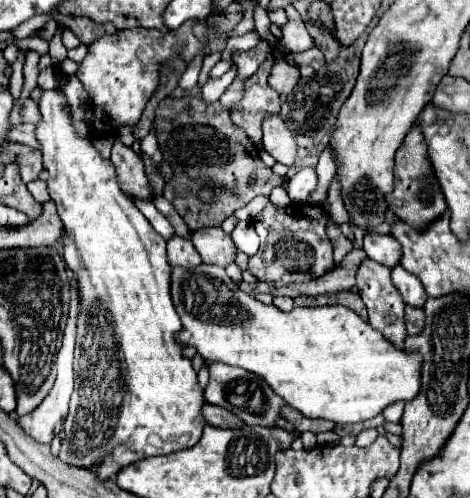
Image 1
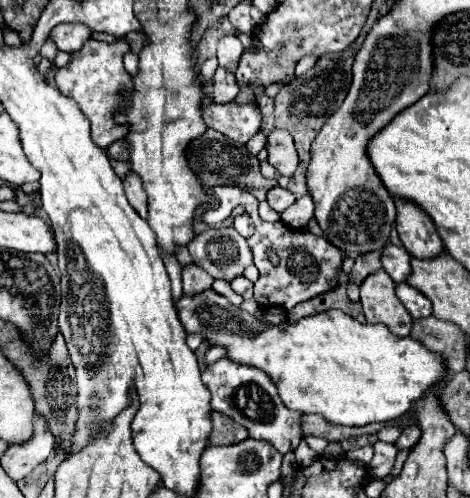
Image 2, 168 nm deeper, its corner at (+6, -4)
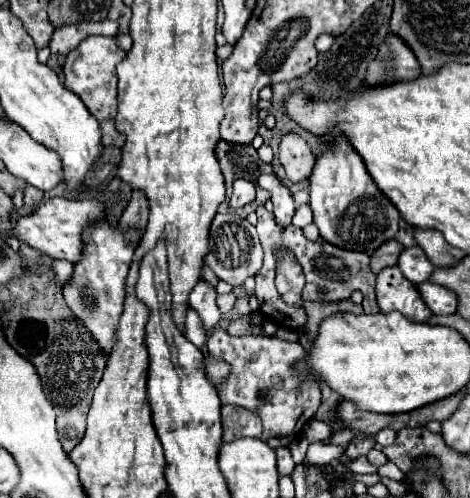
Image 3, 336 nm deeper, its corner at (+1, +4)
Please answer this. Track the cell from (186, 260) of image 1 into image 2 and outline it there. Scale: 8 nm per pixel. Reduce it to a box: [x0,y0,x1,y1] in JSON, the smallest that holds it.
[182,264,214,294]

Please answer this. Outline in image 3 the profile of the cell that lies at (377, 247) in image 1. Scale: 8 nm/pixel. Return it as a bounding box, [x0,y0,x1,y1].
[399,246,435,284]

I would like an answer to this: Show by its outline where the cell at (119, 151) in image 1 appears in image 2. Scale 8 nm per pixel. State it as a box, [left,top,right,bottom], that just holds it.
[124,172,148,218]

